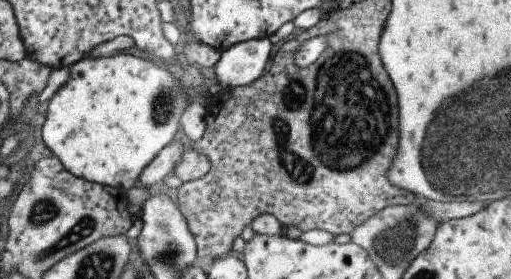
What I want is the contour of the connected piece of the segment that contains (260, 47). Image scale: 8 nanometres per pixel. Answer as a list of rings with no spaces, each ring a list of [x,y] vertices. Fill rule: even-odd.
[[[259,38],[237,44],[228,49],[227,52],[222,52],[221,61],[216,65],[218,81],[222,83],[224,91],[251,85],[266,74],[265,71],[269,67],[271,57],[273,57],[273,42],[271,38]]]

